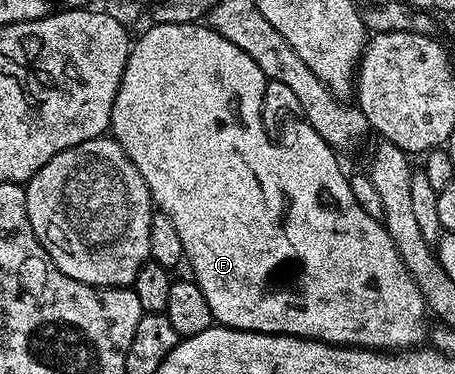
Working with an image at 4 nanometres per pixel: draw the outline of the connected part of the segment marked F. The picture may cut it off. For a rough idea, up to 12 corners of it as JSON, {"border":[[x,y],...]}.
{"border":[[207,23],[129,47],[110,136],[213,321],[425,343],[313,128]]}

